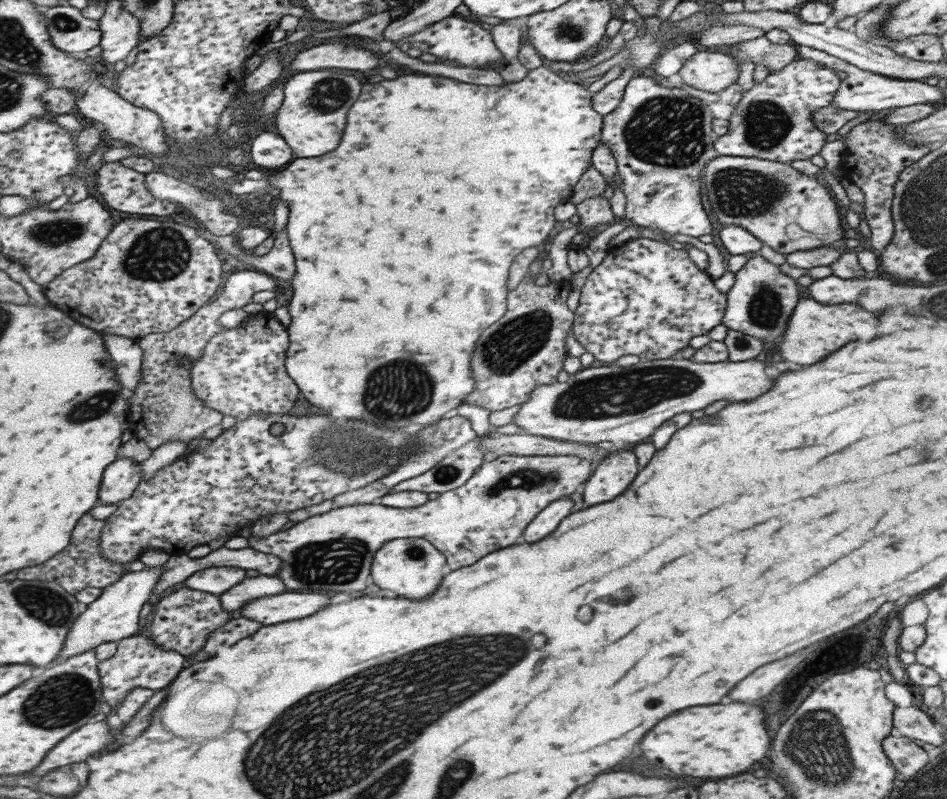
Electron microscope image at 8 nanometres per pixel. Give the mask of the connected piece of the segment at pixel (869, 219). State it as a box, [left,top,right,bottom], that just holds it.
[841,120,929,250]

